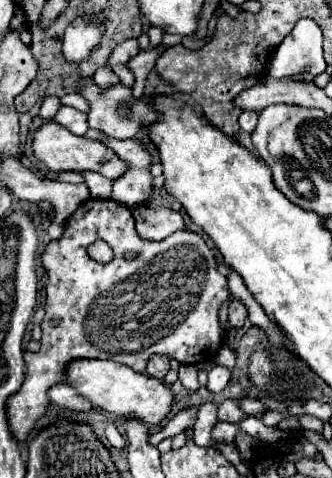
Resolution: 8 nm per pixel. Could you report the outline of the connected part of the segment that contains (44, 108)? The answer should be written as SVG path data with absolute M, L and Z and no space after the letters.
M46 97L46 99L42 101L42 105L40 105L40 115L42 115L44 119L54 119L54 115L58 113L60 107L62 107L62 103L60 103L58 97Z

